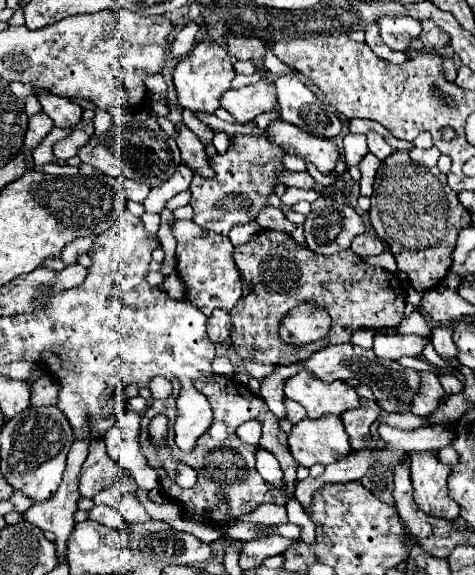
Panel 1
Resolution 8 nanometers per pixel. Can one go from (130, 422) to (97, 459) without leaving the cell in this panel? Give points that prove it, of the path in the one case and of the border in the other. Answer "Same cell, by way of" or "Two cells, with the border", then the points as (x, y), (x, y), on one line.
Two cells, with the border (103, 438), (106, 443), (107, 453), (116, 464), (119, 464), (121, 467), (124, 467), (124, 470), (128, 471), (128, 476)

